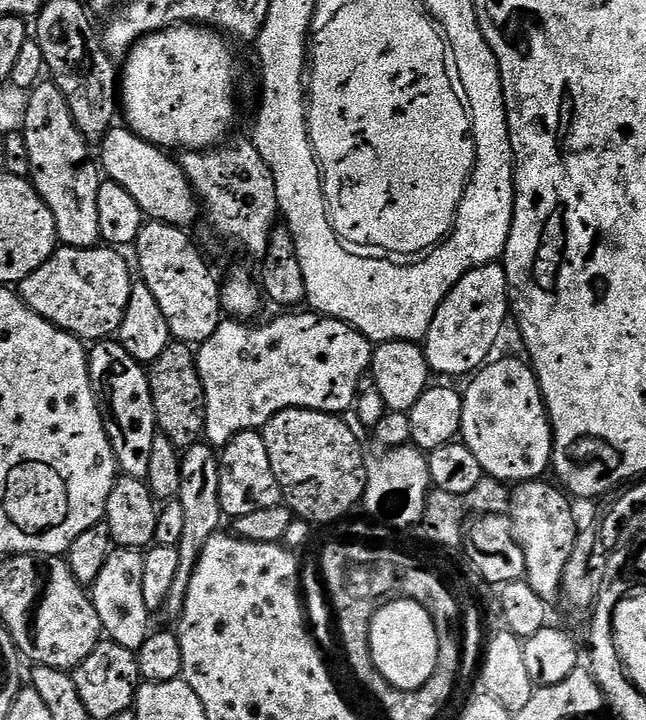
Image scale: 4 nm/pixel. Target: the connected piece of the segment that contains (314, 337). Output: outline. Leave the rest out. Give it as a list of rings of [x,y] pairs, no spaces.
[[[311,310],[276,314],[265,324],[245,322],[240,318],[221,319],[218,330],[195,349],[198,374],[202,378],[206,398],[204,436],[216,450],[222,450],[238,434],[255,432],[287,408],[309,408],[339,415],[353,407],[361,391],[360,380],[367,375],[374,346],[360,332],[338,318],[322,316]]]

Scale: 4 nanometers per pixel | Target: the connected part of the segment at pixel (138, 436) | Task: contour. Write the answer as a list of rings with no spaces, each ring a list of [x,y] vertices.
[[[105,338],[91,345],[88,353],[88,369],[90,370],[92,389],[104,419],[106,434],[110,438],[110,446],[116,455],[119,471],[126,476],[147,480],[150,470],[150,450],[154,446],[154,438],[158,434],[158,429],[154,398],[150,394],[150,382],[145,365],[139,364],[134,358],[130,358],[130,354],[126,354],[126,350],[120,344],[119,339]]]

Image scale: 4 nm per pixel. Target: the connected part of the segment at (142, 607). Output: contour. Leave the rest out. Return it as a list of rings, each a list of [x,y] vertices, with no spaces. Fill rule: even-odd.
[[[116,548],[106,558],[106,566],[102,566],[102,574],[90,586],[90,595],[98,610],[98,618],[102,622],[107,639],[118,646],[137,649],[146,642],[150,631],[148,619],[150,613],[146,606],[146,598],[142,598],[142,570],[144,569],[144,552],[131,548]]]

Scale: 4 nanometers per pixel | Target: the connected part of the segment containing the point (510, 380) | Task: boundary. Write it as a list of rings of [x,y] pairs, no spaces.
[[[508,356],[505,360],[495,360],[479,369],[467,381],[468,389],[463,389],[462,443],[470,450],[470,454],[474,454],[474,458],[478,458],[478,466],[482,466],[485,477],[501,480],[508,486],[541,479],[545,475],[544,471],[549,471],[552,462],[552,421],[548,418],[548,408],[544,405],[544,395],[536,372],[524,358],[515,360]]]

